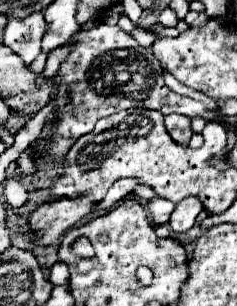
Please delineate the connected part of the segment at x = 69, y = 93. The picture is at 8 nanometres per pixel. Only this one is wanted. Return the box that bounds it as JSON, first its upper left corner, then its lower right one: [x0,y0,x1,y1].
[50,23,212,157]

